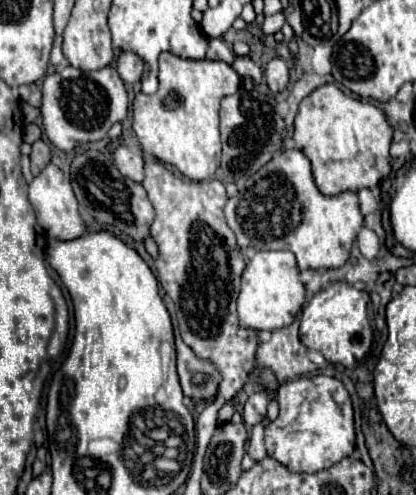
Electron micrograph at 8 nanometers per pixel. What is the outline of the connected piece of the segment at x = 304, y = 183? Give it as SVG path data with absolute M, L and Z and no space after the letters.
M288 149L288 151L274 155L274 159L270 163L266 163L256 175L252 175L244 183L244 191L240 193L238 203L236 203L236 199L228 199L224 213L226 213L226 221L228 221L230 229L234 231L240 247L288 249L296 255L300 271L342 267L350 257L358 229L364 225L358 195L352 191L344 191L334 197L322 195L312 179L310 159L300 149Z

